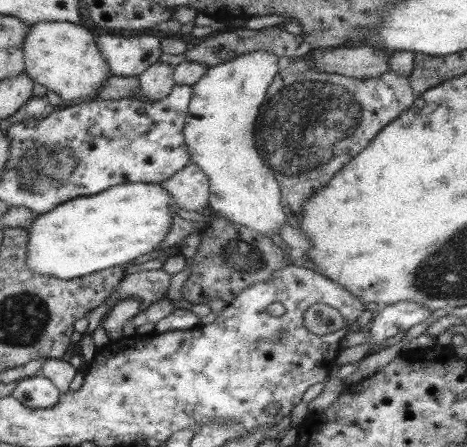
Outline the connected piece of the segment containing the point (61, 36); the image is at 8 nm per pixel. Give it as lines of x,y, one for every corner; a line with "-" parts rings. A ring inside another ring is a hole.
40,21
29,26
29,33
23,41
25,71
34,83
58,93
64,101
99,99
99,89
105,86
107,78
113,75
106,65
94,35
82,24
68,21

